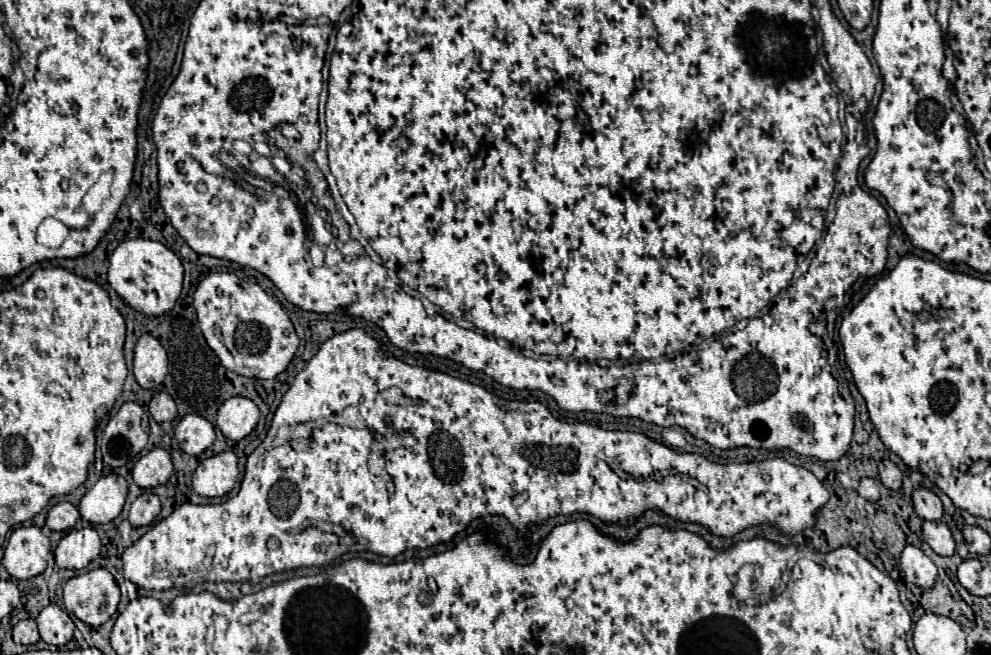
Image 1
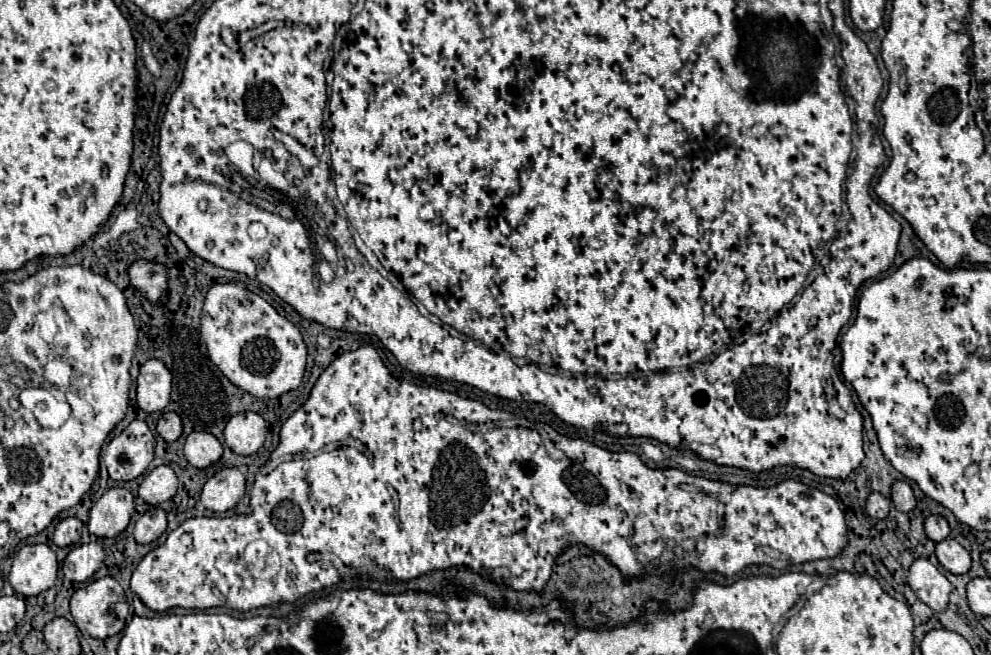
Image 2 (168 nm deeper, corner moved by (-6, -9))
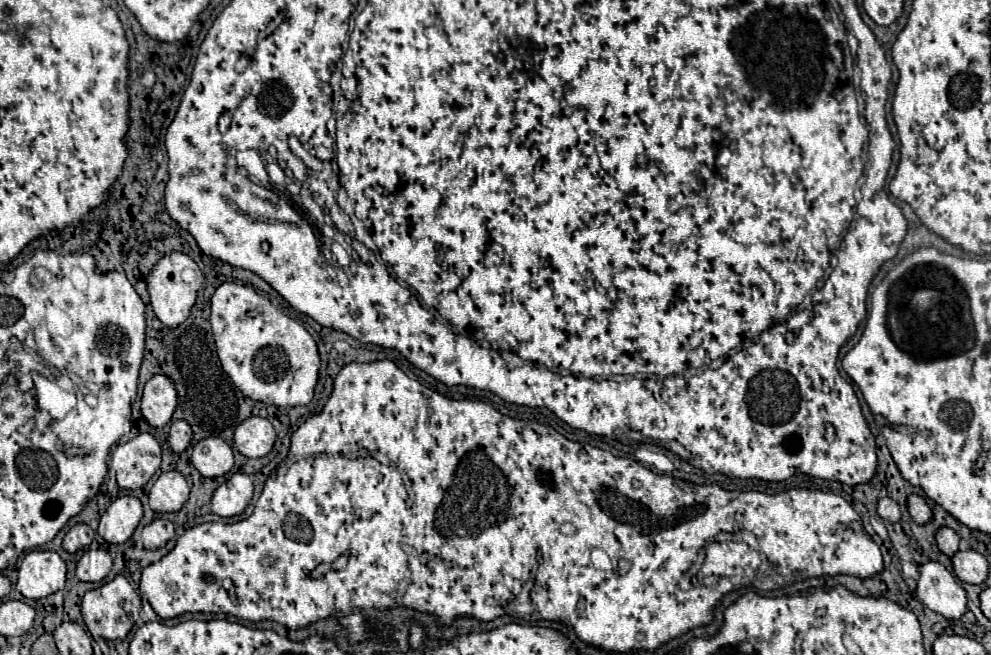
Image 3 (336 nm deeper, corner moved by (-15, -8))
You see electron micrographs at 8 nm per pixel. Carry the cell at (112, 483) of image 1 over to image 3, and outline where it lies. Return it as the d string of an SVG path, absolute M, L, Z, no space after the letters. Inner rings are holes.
M124 495L112 501L112 505L106 509L106 513L100 519L98 533L108 543L124 543L126 539L130 539L140 519L142 519L140 499L134 495Z

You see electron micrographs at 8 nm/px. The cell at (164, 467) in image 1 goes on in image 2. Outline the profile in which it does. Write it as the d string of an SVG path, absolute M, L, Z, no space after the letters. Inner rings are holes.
M157 466L143 478L139 486L139 498L151 506L171 500L175 492L177 492L177 476L169 466Z

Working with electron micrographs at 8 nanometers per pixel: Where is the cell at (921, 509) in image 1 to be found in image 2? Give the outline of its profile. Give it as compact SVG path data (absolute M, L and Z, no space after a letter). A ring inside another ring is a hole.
M929 516L925 520L925 532L927 532L929 540L941 542L941 540L945 540L949 536L951 530L949 530L949 524L947 524L947 520L943 516Z

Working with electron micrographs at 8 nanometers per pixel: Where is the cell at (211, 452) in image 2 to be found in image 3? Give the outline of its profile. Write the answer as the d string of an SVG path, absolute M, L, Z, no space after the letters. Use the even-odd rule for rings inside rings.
M208 437L194 445L190 461L200 471L202 477L216 479L232 469L234 465L232 447L224 443L220 437Z

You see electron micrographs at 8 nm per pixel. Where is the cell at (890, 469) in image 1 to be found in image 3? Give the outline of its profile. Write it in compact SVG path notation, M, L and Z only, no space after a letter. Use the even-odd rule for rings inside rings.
M912 493L910 497L908 497L908 511L910 511L910 517L916 521L916 523L928 523L930 519L932 519L932 511L930 511L930 507L926 505L926 501L920 497L920 495L916 495L916 493Z

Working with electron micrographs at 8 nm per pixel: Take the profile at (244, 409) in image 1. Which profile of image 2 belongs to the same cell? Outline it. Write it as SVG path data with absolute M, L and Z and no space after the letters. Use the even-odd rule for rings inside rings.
M243 412L235 414L225 426L225 444L235 452L243 456L255 454L263 442L265 442L265 420L255 412Z

